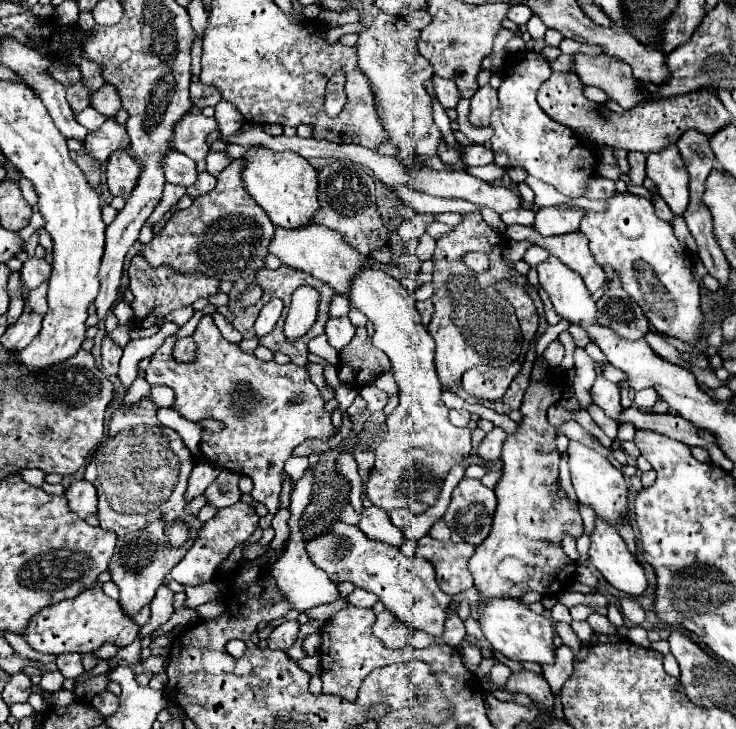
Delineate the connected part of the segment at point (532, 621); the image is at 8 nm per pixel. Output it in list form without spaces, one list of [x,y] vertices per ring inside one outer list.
[[[502,598],[490,602],[478,618],[484,636],[494,646],[496,652],[504,654],[514,662],[536,662],[536,664],[554,664],[554,628],[552,622],[534,614],[522,600],[518,598]]]

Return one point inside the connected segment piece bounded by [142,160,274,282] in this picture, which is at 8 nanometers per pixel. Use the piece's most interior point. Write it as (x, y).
(225, 234)

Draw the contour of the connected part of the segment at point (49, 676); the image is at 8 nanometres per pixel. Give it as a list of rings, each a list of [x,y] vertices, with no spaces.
[[[56,670],[56,672],[46,672],[44,676],[42,676],[42,688],[46,688],[48,692],[56,692],[56,690],[60,690],[62,688],[62,682],[64,682],[64,676]]]

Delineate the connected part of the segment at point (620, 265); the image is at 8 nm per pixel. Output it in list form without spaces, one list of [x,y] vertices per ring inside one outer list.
[[[618,192],[616,196],[608,198],[606,202],[608,202],[608,210],[604,214],[586,210],[582,224],[580,224],[580,232],[584,232],[586,238],[590,240],[590,250],[594,254],[594,258],[602,266],[610,264],[620,274],[622,288],[636,300],[636,304],[642,308],[644,316],[656,328],[656,332],[674,336],[674,338],[684,340],[694,346],[702,338],[704,316],[700,310],[700,286],[692,274],[690,254],[676,240],[672,226],[654,214],[654,206],[648,198]]]

